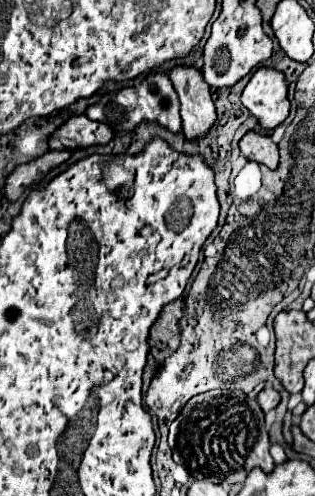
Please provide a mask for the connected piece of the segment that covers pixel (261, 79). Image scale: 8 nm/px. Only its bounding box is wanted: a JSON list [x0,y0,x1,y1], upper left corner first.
[241,66,289,128]

